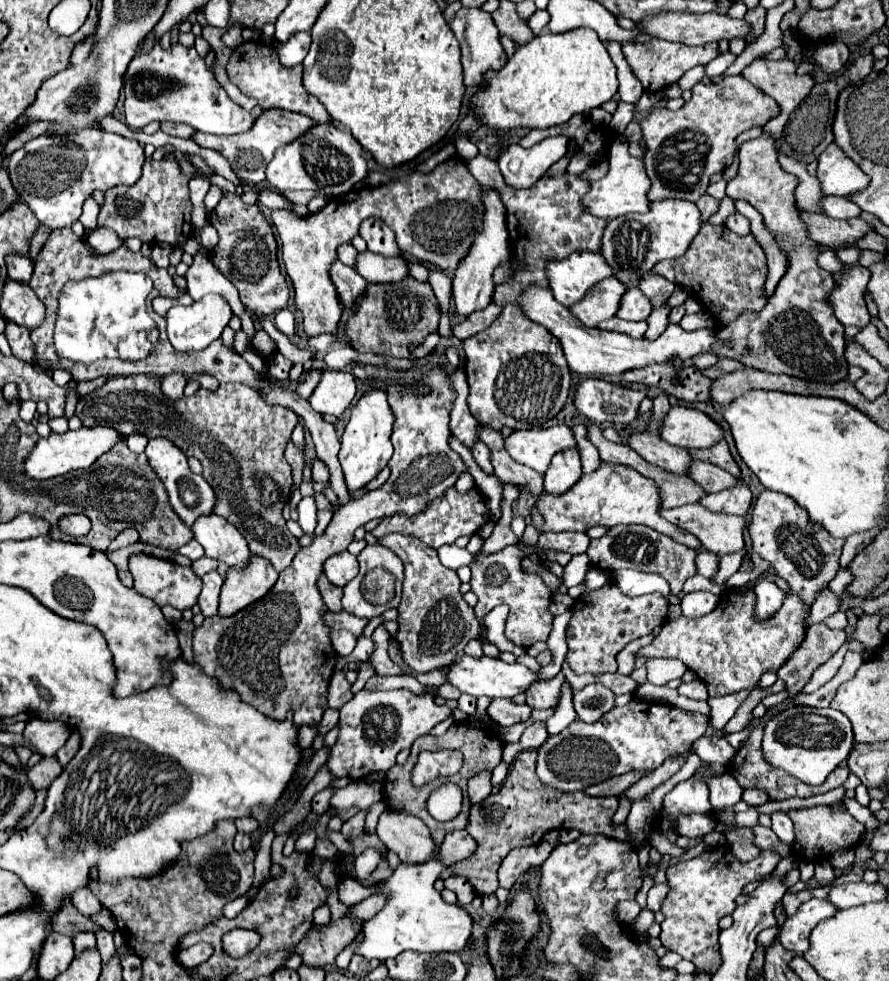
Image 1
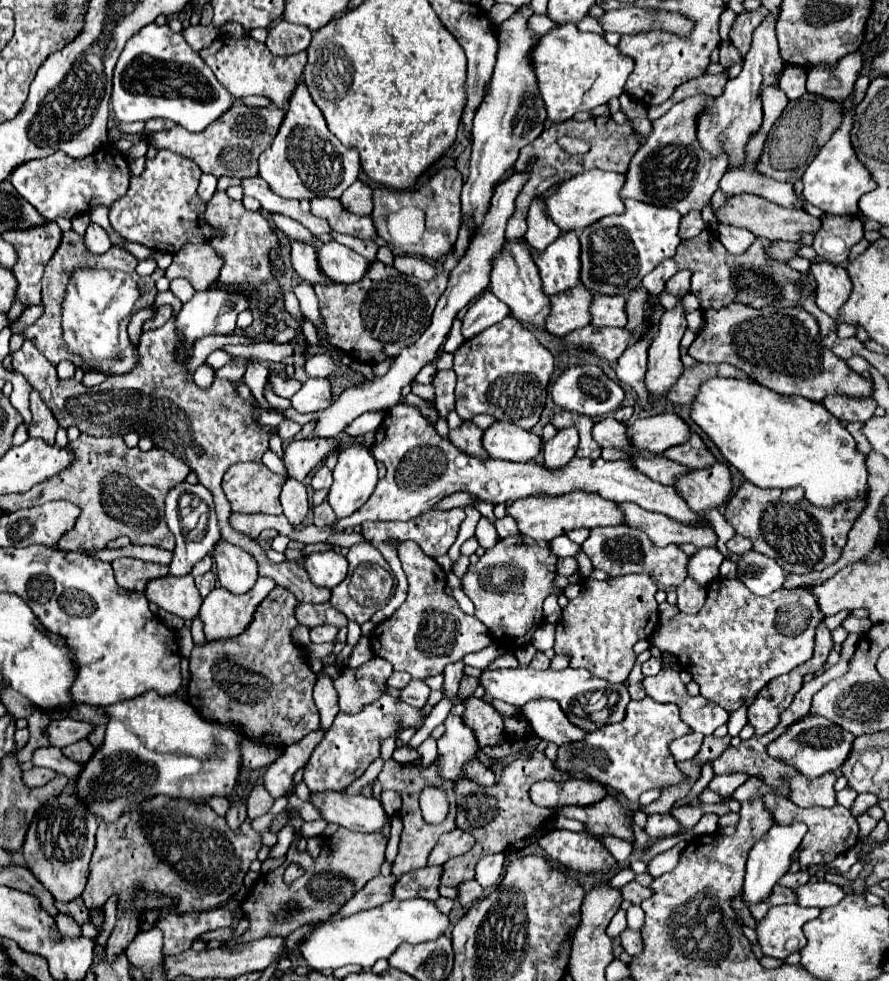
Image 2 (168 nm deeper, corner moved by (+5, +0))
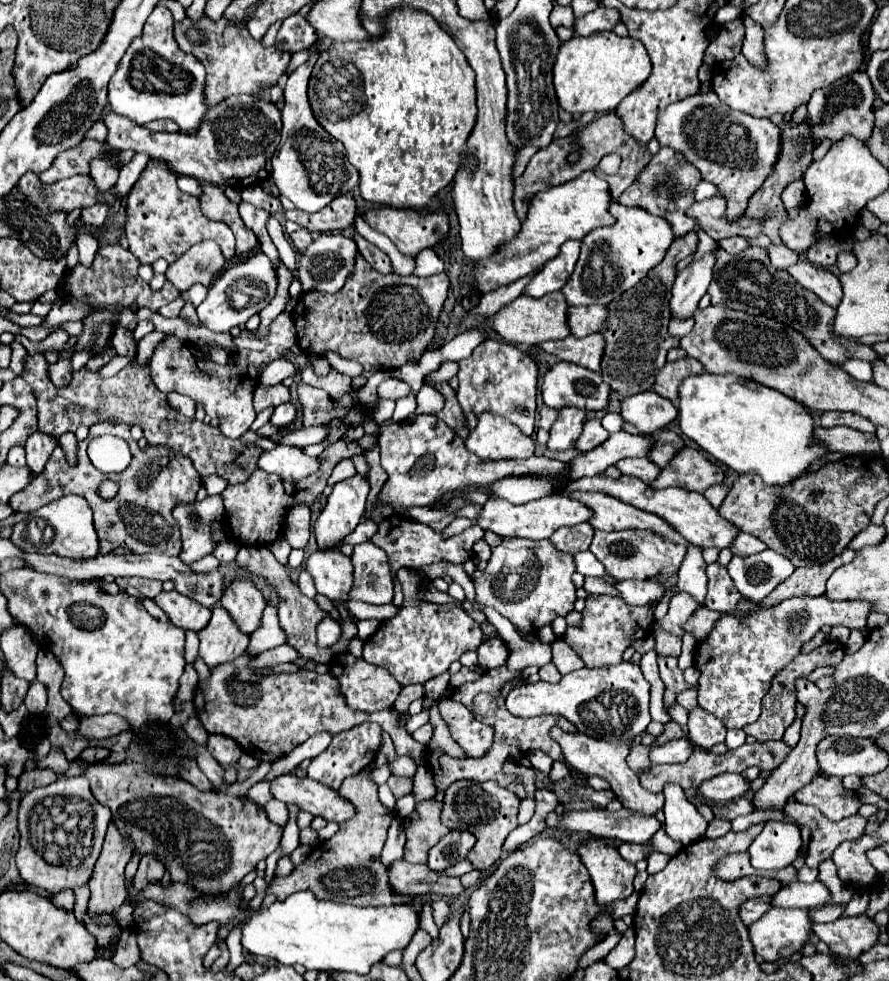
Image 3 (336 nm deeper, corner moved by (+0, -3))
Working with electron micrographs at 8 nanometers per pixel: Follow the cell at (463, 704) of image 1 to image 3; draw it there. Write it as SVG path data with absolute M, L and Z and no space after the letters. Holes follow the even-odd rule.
M363 722L347 732L333 736L327 750L311 760L311 764L307 768L307 776L317 782L323 782L331 790L339 790L339 786L343 784L343 780L347 776L359 774L363 768L367 768L375 760L375 754L379 752L379 736L381 736L381 726L373 724L373 722Z

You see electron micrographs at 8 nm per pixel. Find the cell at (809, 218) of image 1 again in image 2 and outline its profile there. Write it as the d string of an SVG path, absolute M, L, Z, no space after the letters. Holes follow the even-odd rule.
M734 195L728 197L726 207L718 211L718 221L720 223L730 223L738 227L750 229L756 237L766 237L766 239L780 239L780 241L800 241L802 233L816 235L818 229L822 227L822 221L818 217L812 217L806 211L800 209L784 209L776 203L770 203L764 197L758 195Z

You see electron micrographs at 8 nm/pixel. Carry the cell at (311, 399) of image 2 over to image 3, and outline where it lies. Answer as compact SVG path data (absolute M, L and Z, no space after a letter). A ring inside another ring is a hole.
M279 404L273 410L273 416L269 418L269 424L275 428L285 428L295 418L295 408L291 404Z

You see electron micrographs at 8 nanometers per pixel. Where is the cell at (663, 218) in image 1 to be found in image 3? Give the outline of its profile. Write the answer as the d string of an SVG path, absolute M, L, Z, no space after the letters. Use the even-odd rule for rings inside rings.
M617 202L611 204L609 212L615 216L615 224L595 228L581 240L581 256L575 264L575 272L561 290L569 306L609 304L657 266L673 242L671 226L659 216L651 216L641 208L625 208Z

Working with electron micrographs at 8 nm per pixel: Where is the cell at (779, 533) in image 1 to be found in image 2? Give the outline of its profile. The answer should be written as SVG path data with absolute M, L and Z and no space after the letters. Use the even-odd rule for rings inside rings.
M742 483L726 505L726 521L738 535L752 541L752 549L778 561L786 573L796 569L826 569L838 561L848 531L856 517L866 507L864 499L846 501L834 509L818 509L806 503L802 489L760 489L752 483Z

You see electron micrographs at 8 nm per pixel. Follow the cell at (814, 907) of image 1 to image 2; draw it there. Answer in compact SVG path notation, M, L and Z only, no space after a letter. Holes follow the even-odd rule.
M778 905L772 907L770 913L758 921L756 933L758 933L758 941L762 945L764 955L772 955L778 959L786 959L790 955L790 951L784 947L788 937L798 937L800 939L800 947L806 945L804 933L802 933L802 925L810 919L816 919L820 915L820 909L816 907L802 907L802 905Z

